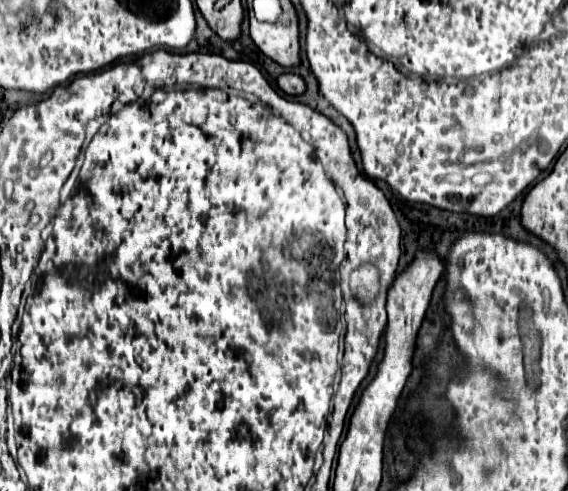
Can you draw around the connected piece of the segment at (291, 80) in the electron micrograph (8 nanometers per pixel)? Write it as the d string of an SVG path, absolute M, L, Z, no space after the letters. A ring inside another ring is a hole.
M282 73L282 75L278 75L278 87L288 95L300 95L306 89L304 79L298 73Z

